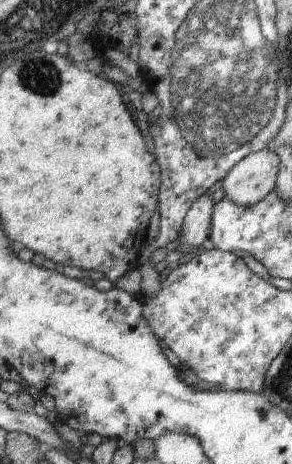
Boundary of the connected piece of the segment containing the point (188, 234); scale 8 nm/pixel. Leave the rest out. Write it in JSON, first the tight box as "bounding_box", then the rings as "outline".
{"bounding_box":[180,193,213,250],"outline":[[[204,193],[194,199],[193,204],[186,213],[184,229],[180,241],[183,242],[184,250],[200,249],[200,246],[207,245],[207,232],[210,226],[210,213],[213,203]]]}

